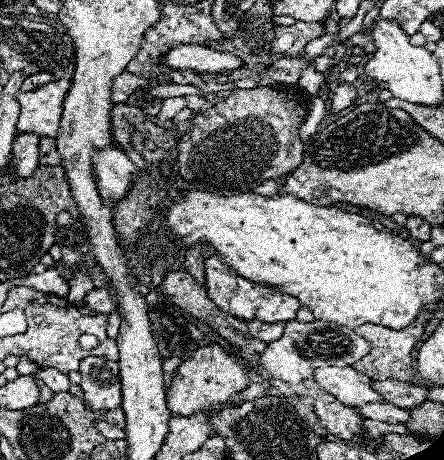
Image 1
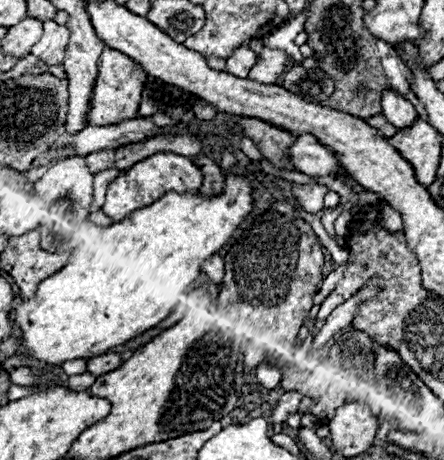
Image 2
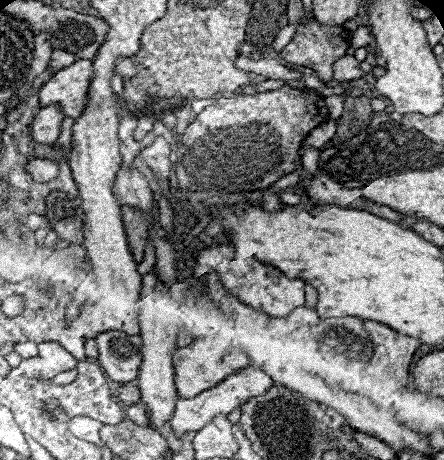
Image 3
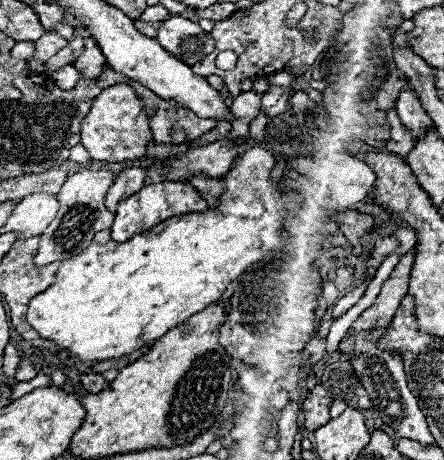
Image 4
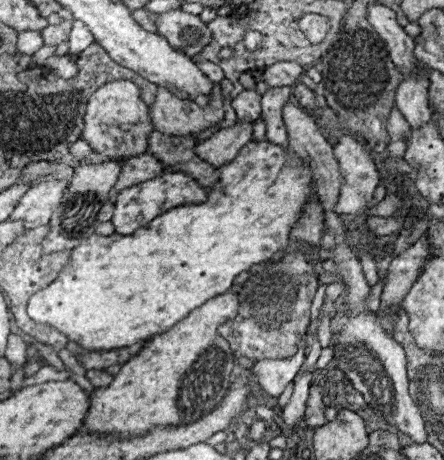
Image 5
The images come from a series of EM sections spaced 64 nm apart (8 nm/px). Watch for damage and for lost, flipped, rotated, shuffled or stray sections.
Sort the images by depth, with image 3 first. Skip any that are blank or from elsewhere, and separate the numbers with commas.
3, 2, 1, 4, 5

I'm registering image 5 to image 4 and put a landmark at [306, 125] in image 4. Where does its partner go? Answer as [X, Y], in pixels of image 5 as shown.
[307, 119]

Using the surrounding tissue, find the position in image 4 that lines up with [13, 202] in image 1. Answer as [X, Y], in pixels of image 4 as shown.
[384, 88]

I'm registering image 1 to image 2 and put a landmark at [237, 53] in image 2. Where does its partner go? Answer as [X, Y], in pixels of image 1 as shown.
[92, 309]

